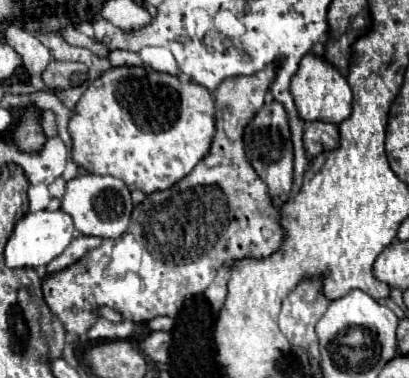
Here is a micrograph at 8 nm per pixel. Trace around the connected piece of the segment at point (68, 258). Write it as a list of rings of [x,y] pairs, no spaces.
[[[78,235],[66,249],[62,255],[58,255],[52,263],[46,265],[46,275],[54,275],[70,265],[74,265],[76,261],[80,261],[90,249],[98,247],[102,243],[100,237],[86,237],[86,235]]]

